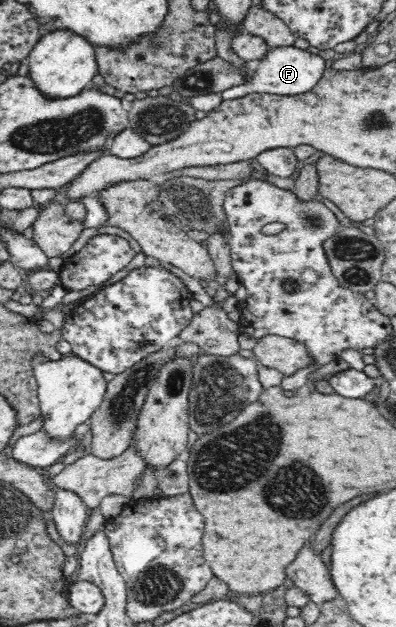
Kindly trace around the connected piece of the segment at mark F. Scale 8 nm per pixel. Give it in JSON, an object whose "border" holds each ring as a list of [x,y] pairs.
{"border":[[[295,46],[269,48],[269,51],[259,60],[258,67],[250,82],[226,89],[220,93],[220,96],[224,100],[237,99],[248,93],[295,96],[311,91],[319,79],[323,77],[323,71],[325,71],[325,59],[318,54]]]}

